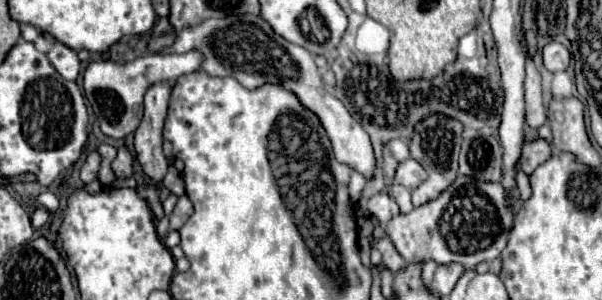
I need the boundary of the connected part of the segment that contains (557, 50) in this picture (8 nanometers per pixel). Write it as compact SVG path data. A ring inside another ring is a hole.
M551 41L549 45L543 47L543 65L549 71L565 71L571 63L571 53L567 51L567 47L563 47L557 41Z

